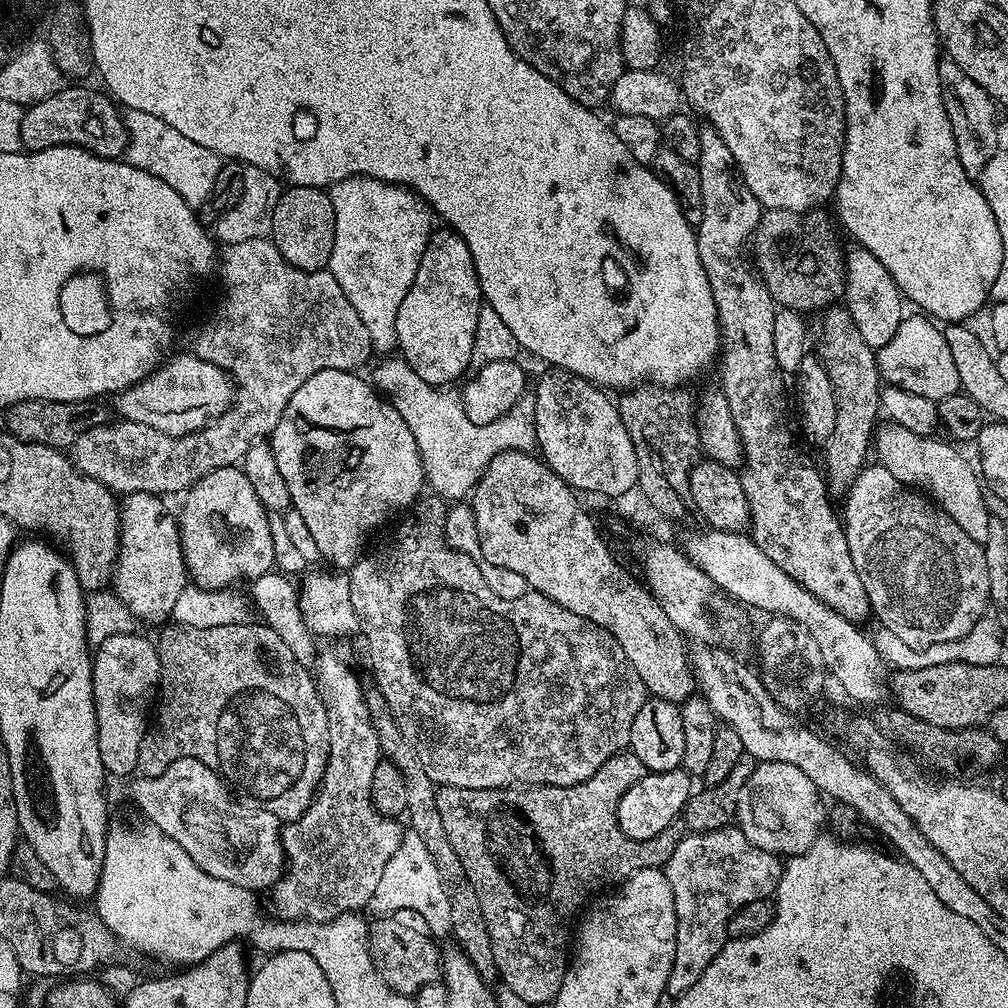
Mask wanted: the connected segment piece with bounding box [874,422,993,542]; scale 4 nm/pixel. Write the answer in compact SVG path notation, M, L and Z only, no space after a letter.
M884 422L874 432L874 456L898 482L907 484L909 488L925 495L933 501L947 516L954 518L970 538L983 541L986 530L990 530L993 517L984 505L985 489L977 469L968 465L968 460L959 452L955 443L932 436L919 436L914 430L906 430L906 426L898 426Z

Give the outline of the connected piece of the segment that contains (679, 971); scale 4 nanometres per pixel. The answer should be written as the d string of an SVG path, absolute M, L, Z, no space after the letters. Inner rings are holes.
M729 826L713 832L693 832L685 835L684 840L678 842L678 850L670 854L670 862L664 865L663 870L670 882L670 890L674 893L674 914L678 918L674 966L670 966L666 989L667 995L675 998L690 990L690 986L694 986L694 982L702 978L706 966L714 962L714 958L729 939L730 918L734 918L734 914L742 910L742 906L769 899L775 893L780 881L782 860L779 855L758 849L738 827Z

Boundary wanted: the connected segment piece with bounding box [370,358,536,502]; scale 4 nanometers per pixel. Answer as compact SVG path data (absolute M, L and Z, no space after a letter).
M392 358L381 359L384 361L373 370L371 383L402 414L402 422L410 426L410 434L418 442L427 487L435 495L448 502L463 501L480 480L476 477L476 472L481 472L480 464L489 467L488 456L495 458L492 452L496 455L510 450L532 452L528 444L536 448L536 404L524 404L524 408L514 406L502 418L490 422L492 428L474 422L464 424L466 414L456 416L452 408L444 412L444 396L432 396L437 385L422 382L403 358L388 359Z

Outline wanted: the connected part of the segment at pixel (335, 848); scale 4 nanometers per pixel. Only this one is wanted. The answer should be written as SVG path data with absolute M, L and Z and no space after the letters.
M328 648L319 653L314 661L314 679L320 696L324 700L329 718L329 756L320 779L320 787L310 806L301 816L285 823L282 828L286 867L280 881L270 889L275 915L280 920L298 920L313 924L325 924L347 912L367 909L378 887L378 878L386 870L386 862L394 858L394 850L402 842L405 829L399 819L383 816L371 802L371 782L375 767L382 759L378 734L368 714L366 688L360 685L356 672L344 661L344 656Z

